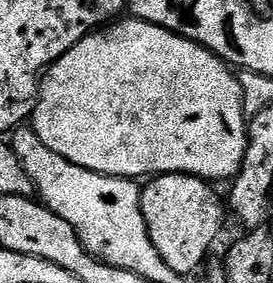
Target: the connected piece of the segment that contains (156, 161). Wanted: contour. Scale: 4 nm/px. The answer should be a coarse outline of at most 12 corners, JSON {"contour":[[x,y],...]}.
{"contour":[[125,17],[42,76],[31,128],[104,177],[237,176],[211,50]]}

